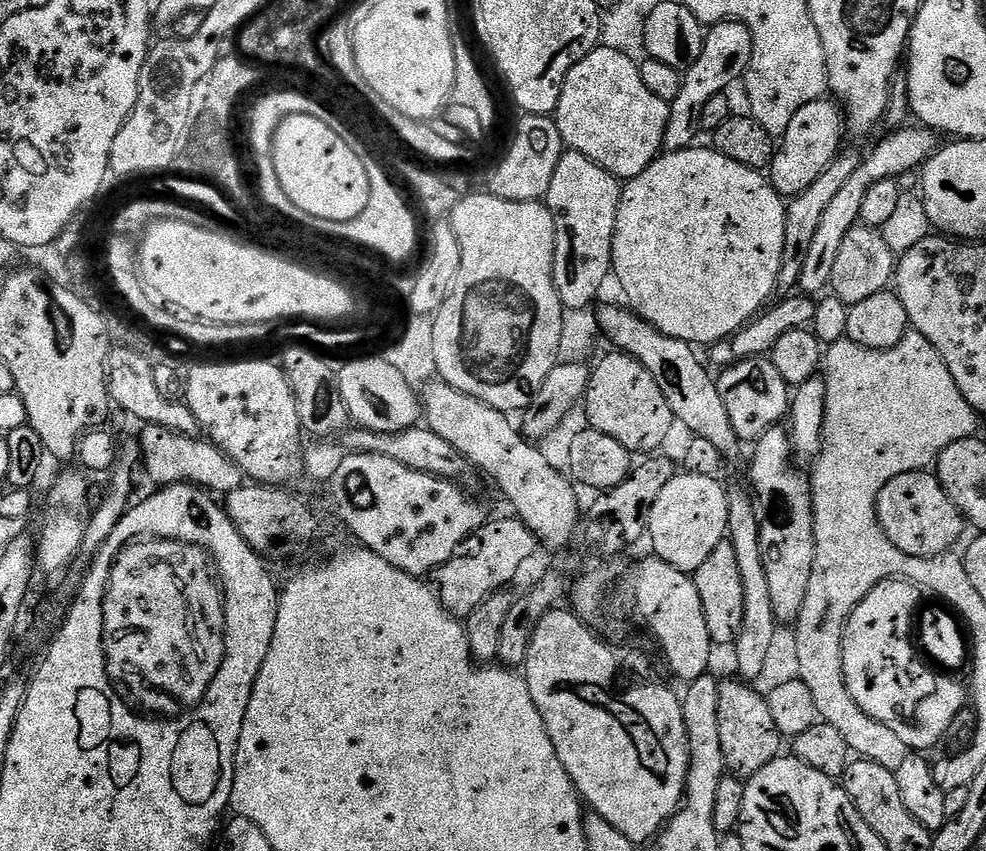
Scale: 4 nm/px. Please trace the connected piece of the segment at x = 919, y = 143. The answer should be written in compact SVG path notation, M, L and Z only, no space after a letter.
M923 126L908 127L897 127L889 136L878 141L873 146L872 153L861 159L858 170L854 170L854 174L850 174L850 178L844 183L842 190L838 190L838 194L834 194L834 202L830 202L826 214L822 214L822 222L818 222L818 234L814 234L814 242L810 242L810 251L806 253L806 263L802 265L802 274L798 285L801 293L820 294L831 285L834 274L834 258L842 246L842 238L846 238L846 234L850 234L850 230L858 222L862 210L862 198L866 196L866 190L870 190L870 186L874 186L874 182L896 180L901 178L900 176L906 175L907 172L914 171L913 173L915 173L936 153L937 133L933 132L931 128Z

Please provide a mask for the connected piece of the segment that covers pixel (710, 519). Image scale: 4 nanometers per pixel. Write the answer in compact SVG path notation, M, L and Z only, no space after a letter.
M681 471L673 476L670 482L666 482L666 487L663 488L662 494L658 494L658 502L654 502L654 506L649 510L646 517L646 536L650 541L652 539L651 551L660 559L670 562L670 566L674 566L678 570L689 574L695 574L698 566L702 566L702 562L706 562L706 558L710 558L710 554L714 554L714 550L719 544L725 543L728 534L728 492L726 488L720 485L721 481L715 476L703 476L702 474L694 474L693 472Z

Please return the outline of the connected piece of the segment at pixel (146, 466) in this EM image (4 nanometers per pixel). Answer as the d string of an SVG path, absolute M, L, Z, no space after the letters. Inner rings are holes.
M157 424L145 427L138 437L143 471L148 471L156 486L195 484L213 494L227 494L238 490L246 482L243 470L221 448L204 438L183 436Z

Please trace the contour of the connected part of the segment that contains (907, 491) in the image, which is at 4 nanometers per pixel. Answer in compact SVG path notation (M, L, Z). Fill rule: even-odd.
M931 471L898 474L876 499L876 517L890 542L911 556L940 558L951 553L966 529L966 521Z

